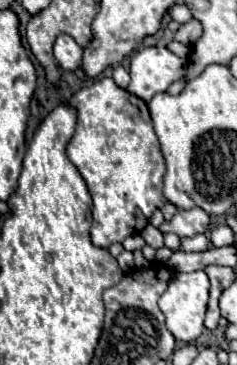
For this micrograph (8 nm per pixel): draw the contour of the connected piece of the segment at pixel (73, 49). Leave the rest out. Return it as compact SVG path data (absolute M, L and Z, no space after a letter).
M59 35L55 41L55 59L61 69L65 71L77 71L81 69L81 59L83 59L83 49L75 43L73 37L69 35Z

